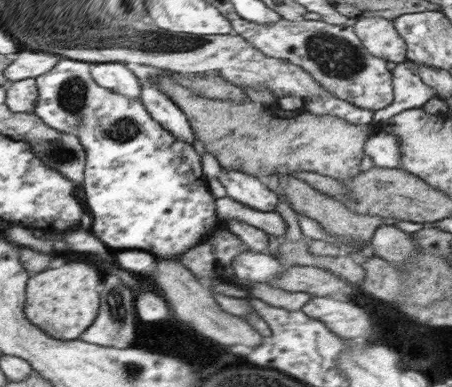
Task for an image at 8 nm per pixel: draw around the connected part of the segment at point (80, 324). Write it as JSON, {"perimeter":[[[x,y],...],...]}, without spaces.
{"perimeter":[[[68,263],[58,269],[36,273],[32,281],[28,281],[28,305],[24,305],[24,313],[28,313],[28,321],[44,329],[48,337],[60,341],[76,340],[98,313],[98,283],[98,273],[84,263]]]}

